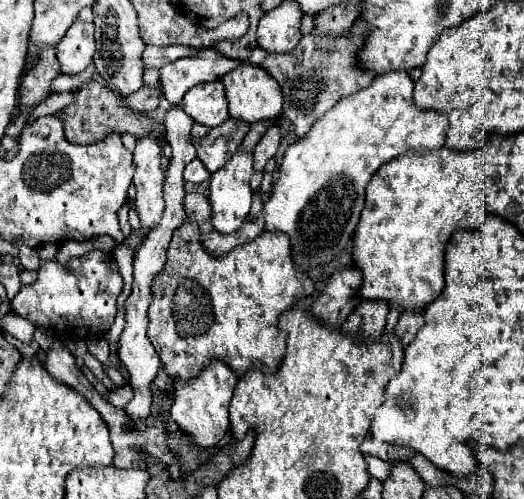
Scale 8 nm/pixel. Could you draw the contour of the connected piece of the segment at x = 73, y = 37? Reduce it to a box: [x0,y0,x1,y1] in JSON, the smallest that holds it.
[55,21,95,75]

